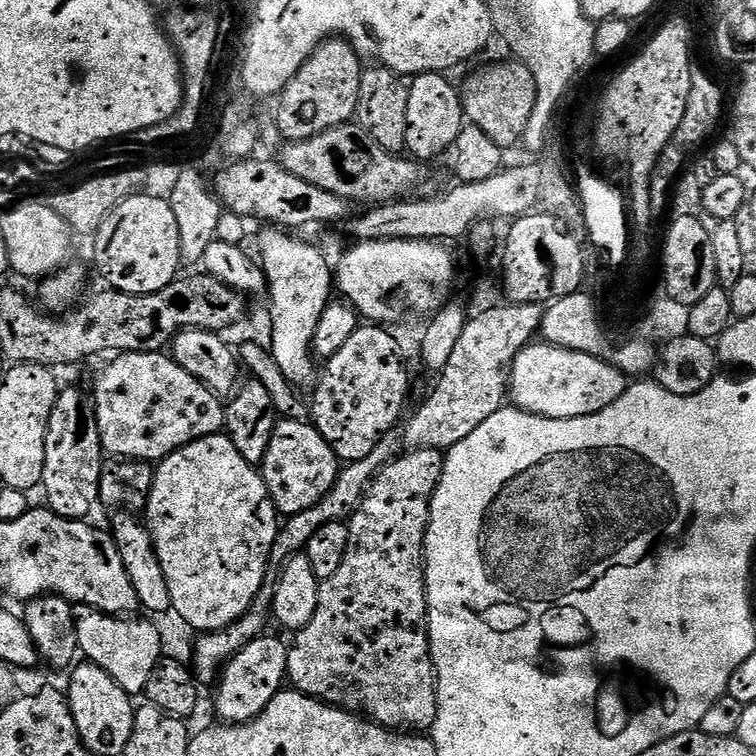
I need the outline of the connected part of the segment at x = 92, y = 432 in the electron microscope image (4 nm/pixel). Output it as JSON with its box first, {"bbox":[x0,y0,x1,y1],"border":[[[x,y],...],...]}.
{"bbox":[42,388,106,520],"border":[[[76,388],[61,389],[46,426],[46,458],[42,470],[42,493],[47,507],[54,514],[71,520],[91,517],[92,507],[100,498],[100,472],[106,463],[106,453],[96,421],[93,401]]]}

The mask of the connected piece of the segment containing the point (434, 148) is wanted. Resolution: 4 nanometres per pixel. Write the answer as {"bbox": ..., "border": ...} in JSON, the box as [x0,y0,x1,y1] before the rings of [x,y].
{"bbox":[406,72,466,162],"border":[[[423,72],[421,76],[411,77],[408,84],[408,109],[406,110],[406,149],[417,161],[429,162],[451,149],[466,123],[460,88],[448,81],[443,72]]]}

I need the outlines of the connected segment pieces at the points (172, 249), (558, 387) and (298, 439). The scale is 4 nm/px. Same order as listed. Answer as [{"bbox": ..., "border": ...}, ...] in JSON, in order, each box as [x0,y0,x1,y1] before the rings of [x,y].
[{"bbox":[94,196,181,294],"border":[[[131,196],[118,205],[102,222],[94,237],[96,268],[109,289],[126,294],[161,292],[181,271],[178,221],[167,200]]]},{"bbox":[510,342,626,420],"border":[[[533,342],[514,358],[510,400],[523,412],[555,420],[582,418],[606,410],[624,393],[626,377],[607,359]]]},{"bbox":[262,418,341,518],"border":[[[284,418],[277,423],[270,438],[270,446],[266,450],[262,465],[262,475],[277,513],[287,518],[302,514],[302,510],[310,510],[310,506],[318,506],[318,502],[326,498],[326,494],[340,476],[341,467],[341,461],[326,442],[326,438],[322,438],[315,424]]]}]

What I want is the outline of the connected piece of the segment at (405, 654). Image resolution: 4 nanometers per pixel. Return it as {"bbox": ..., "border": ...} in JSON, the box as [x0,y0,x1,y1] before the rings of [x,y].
{"bbox":[287,450,445,734],"border":[[[438,450],[405,452],[385,464],[372,479],[364,500],[347,521],[350,546],[346,546],[346,558],[331,578],[320,582],[318,610],[314,610],[308,625],[295,633],[296,641],[291,641],[288,649],[287,679],[295,691],[405,734],[427,733],[436,717],[436,667],[428,641],[424,536],[444,457],[445,453]]]}

